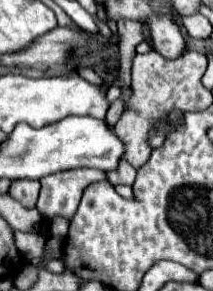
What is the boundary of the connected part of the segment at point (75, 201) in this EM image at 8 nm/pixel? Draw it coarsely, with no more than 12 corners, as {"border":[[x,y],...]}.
{"border":[[93,168],[43,176],[37,210],[71,220],[83,190],[107,180]]}

